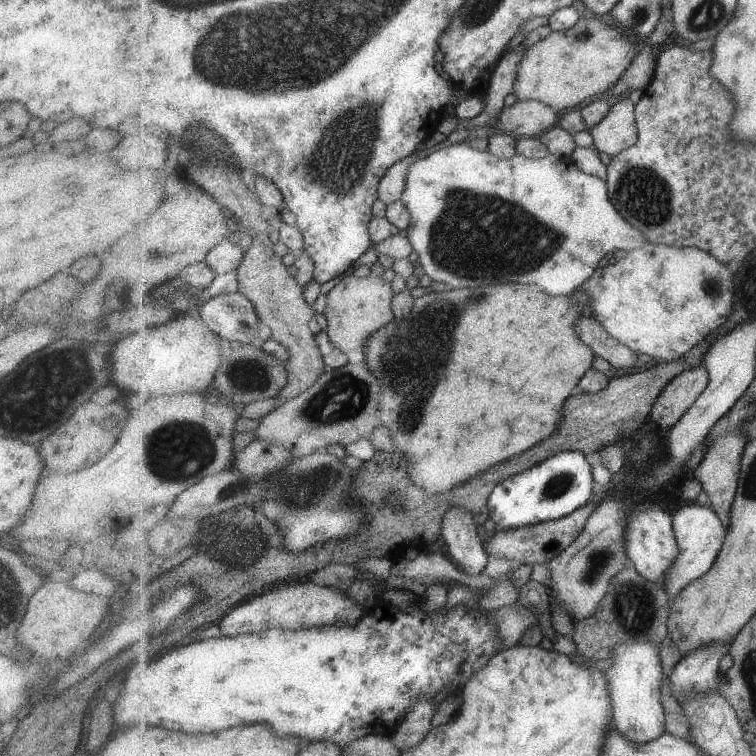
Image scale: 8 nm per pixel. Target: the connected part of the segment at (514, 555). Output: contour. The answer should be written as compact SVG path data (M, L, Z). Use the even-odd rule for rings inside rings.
M603 489L600 494L595 496L595 500L592 498L581 508L560 519L535 524L535 526L523 526L523 528L517 528L517 530L495 531L492 533L493 536L483 538L484 549L490 557L504 558L519 565L548 564L550 560L559 556L565 548L569 548L573 544L573 540L577 540L577 536L587 526L589 516L593 514L600 503L603 503L604 496L605 490Z

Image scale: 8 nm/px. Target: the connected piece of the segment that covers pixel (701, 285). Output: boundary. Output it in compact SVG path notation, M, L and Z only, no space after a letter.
M649 243L645 244L643 248L639 248L639 250L628 251L627 256L620 258L619 262L610 261L607 266L597 268L597 272L581 286L581 292L583 292L585 300L589 300L595 318L603 324L604 330L607 330L611 336L615 336L619 342L627 344L627 346L629 346L631 350L635 350L637 354L648 354L652 359L656 358L658 362L664 361L668 363L673 360L679 360L681 356L685 356L687 352L699 346L700 342L707 340L709 336L713 336L713 334L717 332L717 328L721 328L721 326L729 320L729 316L731 316L731 312L733 312L733 298L735 298L735 294L733 294L733 286L735 286L733 280L735 280L735 278L733 278L731 272L733 272L733 267L723 264L716 256L700 248L685 246L677 248L669 245Z

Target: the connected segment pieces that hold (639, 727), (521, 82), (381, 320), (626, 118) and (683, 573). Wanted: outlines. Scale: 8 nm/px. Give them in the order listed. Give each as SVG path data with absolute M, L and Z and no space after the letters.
M651 640L619 642L611 648L611 656L600 662L600 666L609 684L609 698L611 698L611 710L613 710L609 718L627 740L635 744L647 744L668 732L661 696L665 671L657 642L651 642Z
M582 17L573 28L564 31L551 30L547 37L531 45L517 66L514 93L517 94L518 100L535 99L545 102L558 109L559 114L571 109L579 109L589 103L589 98L592 100L599 98L603 92L619 82L621 74L625 74L629 62L633 62L635 58L633 52L635 52L635 44L623 36L623 30L617 30L599 18Z
M372 272L366 277L354 275L343 277L327 294L323 326L335 346L339 346L345 354L361 352L367 354L367 340L387 324L395 321L393 300L395 299L392 281L387 282L383 276L375 276Z
M628 98L620 99L607 116L591 128L594 146L609 157L617 156L639 140L636 104Z
M697 503L684 505L673 514L673 518L675 536L677 536L681 554L679 554L677 562L671 566L672 570L667 572L665 582L662 585L670 596L671 602L679 592L683 592L689 584L713 568L728 534L728 528L725 528L724 521L711 506L704 507L697 505Z

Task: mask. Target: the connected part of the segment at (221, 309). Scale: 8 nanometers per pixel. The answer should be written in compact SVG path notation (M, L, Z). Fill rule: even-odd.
M238 290L211 297L200 308L199 316L222 338L245 344L259 343L262 320L253 301Z

